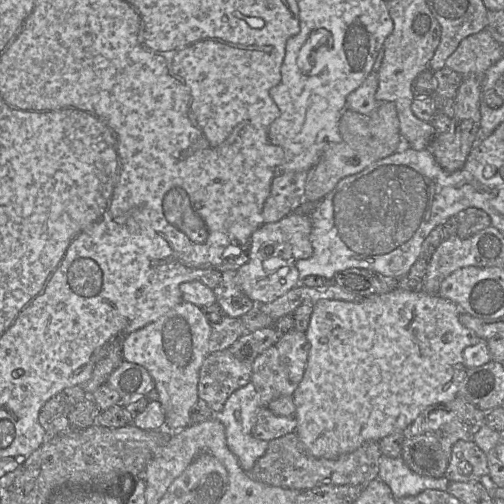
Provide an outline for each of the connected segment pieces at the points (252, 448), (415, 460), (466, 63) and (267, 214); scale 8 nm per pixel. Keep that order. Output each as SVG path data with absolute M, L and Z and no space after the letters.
M249 382L228 397L221 411L214 412L214 418L225 427L228 448L246 472L264 455L269 444L269 441L257 439L252 435L259 409L258 393Z
M458 396L450 402L435 404L426 408L404 431L401 457L415 473L441 478L448 468L452 448L459 440L474 441L475 434L486 424L483 410Z
M483 29L464 38L448 57L445 66L462 76L476 75L482 78L501 57L501 44Z
M308 171L285 172L276 175L271 184L270 195L262 209L262 223L277 222L298 212L304 199Z

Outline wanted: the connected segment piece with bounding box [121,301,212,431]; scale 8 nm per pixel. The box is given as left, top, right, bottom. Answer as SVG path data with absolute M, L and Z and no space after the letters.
M182 301L156 321L128 334L121 342L123 360L143 366L153 378L165 414L165 428L169 431L179 431L191 424L190 409L199 399L199 371L205 358L211 354L208 351L211 329L212 326L200 307Z

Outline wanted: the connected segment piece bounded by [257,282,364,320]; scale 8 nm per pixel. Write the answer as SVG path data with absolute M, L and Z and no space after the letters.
M335 282L320 288L309 288L299 283L297 287L289 290L276 300L257 305L259 305L263 313L269 315L274 320L278 320L283 316L294 316L294 311L302 304L311 305L313 308L313 305L321 299L356 302L362 298L364 297L342 289L339 285L336 285Z

